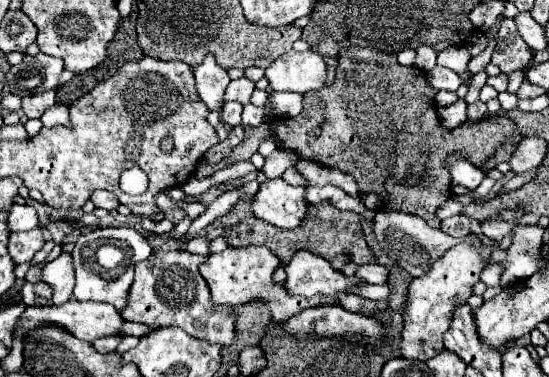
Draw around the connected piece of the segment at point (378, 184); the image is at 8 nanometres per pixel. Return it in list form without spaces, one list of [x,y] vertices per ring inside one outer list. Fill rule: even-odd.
[[[342,48],[338,56],[338,68],[336,68],[336,80],[332,86],[320,88],[318,92],[306,92],[304,94],[304,108],[298,116],[294,118],[278,118],[276,120],[276,130],[270,130],[266,124],[260,124],[258,128],[248,128],[244,126],[244,140],[230,152],[228,158],[224,158],[218,164],[198,164],[194,178],[202,180],[212,176],[214,172],[222,170],[224,164],[234,164],[240,160],[250,160],[250,156],[258,150],[258,144],[268,136],[276,134],[278,138],[278,148],[292,148],[298,152],[300,158],[312,160],[318,164],[324,164],[328,168],[336,168],[342,172],[348,172],[356,178],[360,190],[374,190],[380,196],[380,206],[382,210],[402,210],[410,212],[423,218],[431,227],[440,228],[440,220],[434,216],[436,206],[444,204],[450,198],[450,184],[448,184],[448,172],[442,166],[444,158],[454,152],[466,152],[466,156],[472,162],[482,164],[486,158],[494,156],[496,148],[506,144],[510,138],[516,138],[516,128],[510,120],[498,118],[498,120],[480,120],[478,124],[468,124],[458,126],[454,130],[444,130],[438,122],[436,114],[436,104],[434,104],[434,94],[436,90],[426,84],[426,72],[414,66],[400,66],[396,62],[396,54],[386,54],[386,52],[374,52],[372,48]],[[430,150],[430,158],[426,162],[426,170],[430,178],[420,178],[414,188],[404,188],[402,182],[406,178],[410,162]]]

